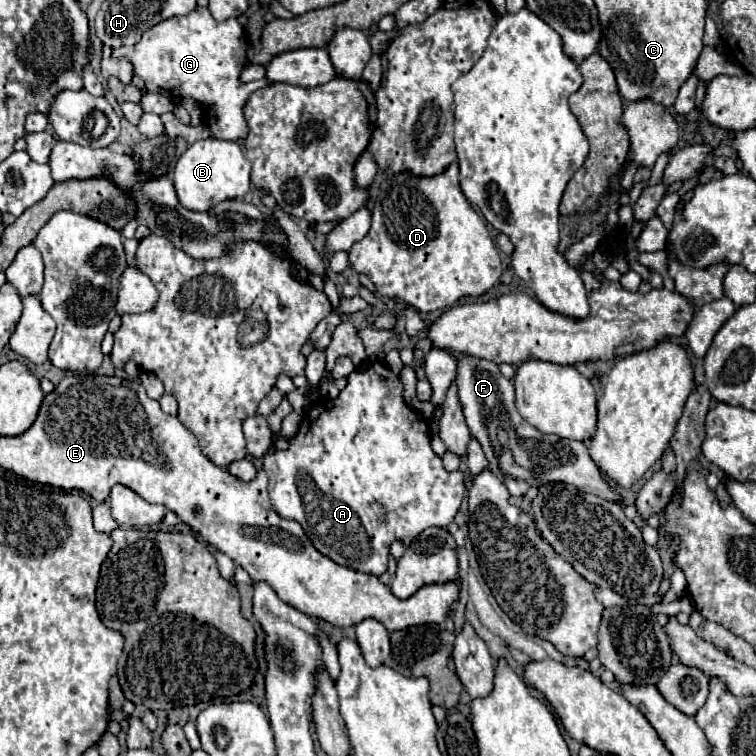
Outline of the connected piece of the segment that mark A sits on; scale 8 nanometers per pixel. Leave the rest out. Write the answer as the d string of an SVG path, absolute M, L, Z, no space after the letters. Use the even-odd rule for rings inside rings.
M372 362L368 370L354 370L348 376L348 386L334 400L322 398L304 414L294 436L288 438L288 450L264 454L264 470L270 478L270 502L274 510L298 522L314 548L340 566L356 572L380 576L386 570L388 550L394 540L410 544L426 528L446 528L464 498L464 474L444 472L442 458L430 448L430 426L402 398L402 382L382 362ZM382 502L388 508L388 528L374 526L366 514L366 506Z

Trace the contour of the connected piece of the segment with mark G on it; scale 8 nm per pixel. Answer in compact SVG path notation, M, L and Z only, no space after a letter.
M194 8L188 16L174 16L162 20L142 34L134 46L122 46L112 52L112 60L120 62L128 58L134 76L146 82L146 90L162 90L174 102L190 96L202 106L212 106L210 114L204 116L206 126L210 126L212 136L218 140L238 140L248 134L248 124L244 118L244 106L252 92L266 88L270 84L265 77L242 84L240 72L246 62L246 34L236 18L224 22L214 20L208 8Z

